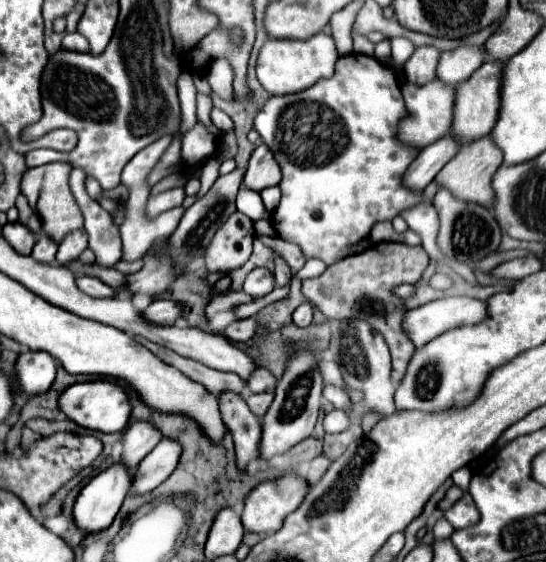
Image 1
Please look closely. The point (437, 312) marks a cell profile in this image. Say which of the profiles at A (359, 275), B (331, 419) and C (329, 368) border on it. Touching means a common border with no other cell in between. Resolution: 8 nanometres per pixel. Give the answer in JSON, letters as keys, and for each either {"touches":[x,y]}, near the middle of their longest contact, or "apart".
{"A":{"touches":[405,330]},"B":"apart","C":"apart"}

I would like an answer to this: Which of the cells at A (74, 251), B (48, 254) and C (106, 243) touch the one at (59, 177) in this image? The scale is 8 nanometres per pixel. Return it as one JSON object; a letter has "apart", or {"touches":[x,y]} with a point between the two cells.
{"A":{"touches":[69,233]},"B":{"touches":[49,237]},"C":{"touches":[74,198]}}

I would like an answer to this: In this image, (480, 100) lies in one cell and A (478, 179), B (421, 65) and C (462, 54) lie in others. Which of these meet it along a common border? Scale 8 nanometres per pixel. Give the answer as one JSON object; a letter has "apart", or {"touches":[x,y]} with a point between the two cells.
{"A":{"touches":[473,140]},"B":"apart","C":{"touches":[472,74]}}

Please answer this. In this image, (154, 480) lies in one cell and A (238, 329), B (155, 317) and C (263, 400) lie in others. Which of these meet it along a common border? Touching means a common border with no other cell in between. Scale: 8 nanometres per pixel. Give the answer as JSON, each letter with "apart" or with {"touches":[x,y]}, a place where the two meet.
{"A":"apart","B":"apart","C":"apart"}

